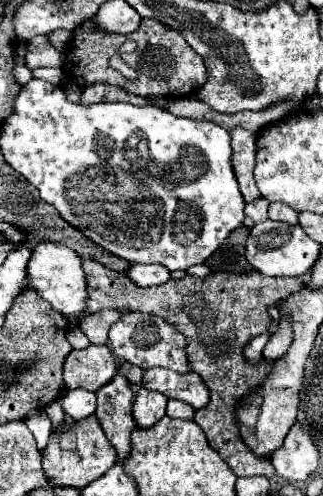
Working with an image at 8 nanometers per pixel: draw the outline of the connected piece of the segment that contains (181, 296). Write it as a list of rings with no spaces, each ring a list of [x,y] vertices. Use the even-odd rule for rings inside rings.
[[[83,261],[83,269],[87,273],[89,283],[89,301],[87,311],[95,313],[99,309],[123,309],[141,311],[149,315],[157,315],[167,319],[179,331],[183,331],[187,339],[187,357],[195,373],[203,375],[211,391],[211,401],[203,409],[195,411],[193,421],[205,431],[209,445],[221,455],[221,459],[233,469],[237,477],[253,477],[263,475],[267,479],[277,477],[275,467],[269,459],[259,459],[239,437],[239,429],[235,423],[235,407],[237,401],[251,391],[265,375],[269,373],[269,363],[265,361],[259,367],[251,367],[243,359],[243,347],[249,339],[267,331],[271,317],[269,307],[275,301],[285,299],[287,295],[299,291],[305,283],[299,277],[265,277],[257,271],[235,275],[235,273],[211,273],[207,279],[197,279],[185,275],[175,281],[169,279],[157,287],[139,287],[125,273],[107,269],[95,261]],[[211,283],[207,291],[203,285]]]

